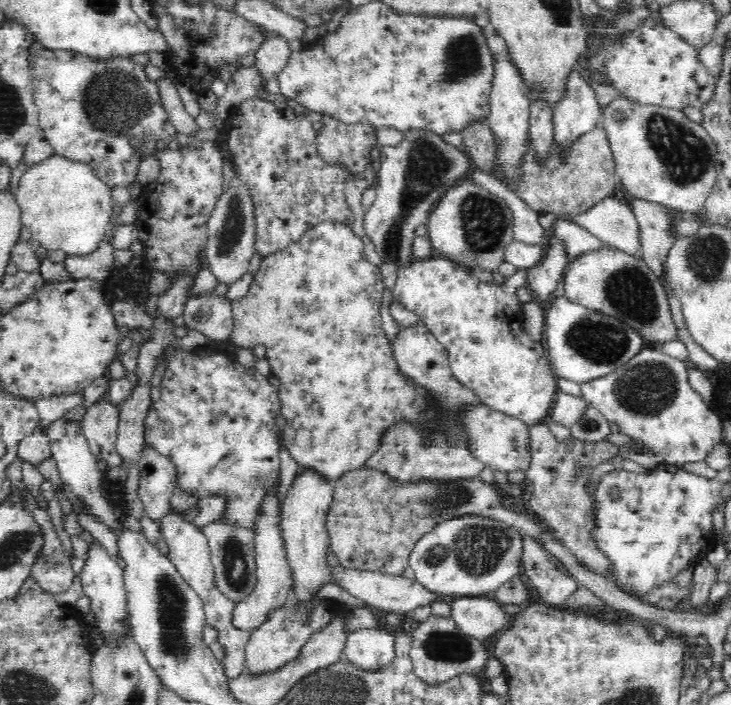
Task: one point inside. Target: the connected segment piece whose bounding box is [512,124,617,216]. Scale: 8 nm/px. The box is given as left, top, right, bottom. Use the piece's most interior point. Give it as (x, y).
(570, 188)

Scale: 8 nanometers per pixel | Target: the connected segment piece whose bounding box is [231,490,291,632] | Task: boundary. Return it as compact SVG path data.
M274 490L272 496L268 496L268 498L264 500L262 514L258 516L256 528L253 529L255 532L257 583L254 592L232 609L231 625L236 630L256 631L256 628L260 628L260 626L268 620L268 614L270 614L272 610L276 610L276 608L285 608L290 602L288 596L291 583L290 569L289 566L287 566L283 539L281 538L280 516L282 510L280 509L280 500L276 495L277 493L278 490Z

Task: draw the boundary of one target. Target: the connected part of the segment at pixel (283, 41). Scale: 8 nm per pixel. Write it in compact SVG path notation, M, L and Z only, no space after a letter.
M275 35L262 44L254 54L254 70L262 76L262 82L274 78L284 68L290 54L290 45L285 37Z

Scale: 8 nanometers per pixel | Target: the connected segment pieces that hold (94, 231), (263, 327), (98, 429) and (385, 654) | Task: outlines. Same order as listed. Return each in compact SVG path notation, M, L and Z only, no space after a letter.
M63 157L48 158L41 164L28 167L16 188L16 201L20 205L21 223L31 233L31 241L36 241L48 250L63 250L68 255L88 254L108 234L112 218L112 188L108 187L85 163L67 160Z
M326 221L312 228L308 228L302 236L292 241L285 249L280 249L261 257L262 262L253 276L253 281L246 296L240 300L231 302L233 312L233 329L231 332L230 344L238 347L250 347L259 350L269 362L271 374L279 380L278 394L281 400L281 414L286 420L282 438L286 452L294 458L293 462L298 464L297 470L311 470L326 482L336 482L346 472L358 470L363 466L366 459L375 451L379 445L380 436L394 421L406 419L406 421L416 421L418 427L431 429L435 425L437 412L427 408L427 402L423 398L423 390L407 382L403 376L399 376L397 366L393 357L392 345L385 339L384 331L381 327L380 308L383 302L384 283L380 267L372 264L364 253L364 243L360 236L352 232L350 226L345 223Z
M103 397L86 408L80 429L87 439L90 450L97 460L102 460L107 467L121 466L121 458L115 453L118 440L119 409L108 404Z
M387 627L351 632L346 637L341 660L364 673L384 670L394 660L394 635Z

